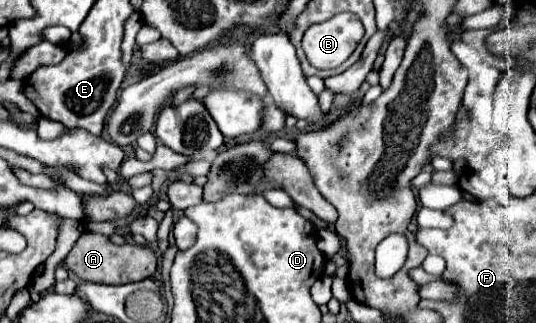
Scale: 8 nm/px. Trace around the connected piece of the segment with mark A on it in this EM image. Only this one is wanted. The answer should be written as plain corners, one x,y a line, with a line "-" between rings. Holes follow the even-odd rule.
81,234
79,240
75,242
73,250
67,254
65,264
81,278
87,282
121,285
127,282
139,282
155,274
157,268
157,256
151,248
147,246
137,246
137,244
123,244
115,246
109,242
107,236
103,234
-
113,278
113,280
105,280

